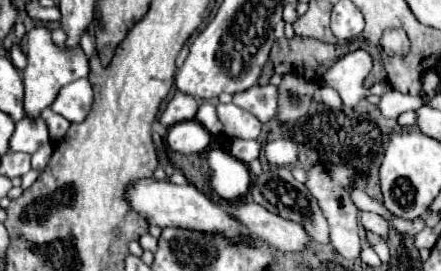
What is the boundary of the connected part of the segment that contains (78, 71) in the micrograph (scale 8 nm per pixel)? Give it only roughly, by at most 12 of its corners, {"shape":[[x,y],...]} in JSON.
{"shape":[[45,26],[27,34],[27,118],[89,74],[81,48],[59,48]]}

